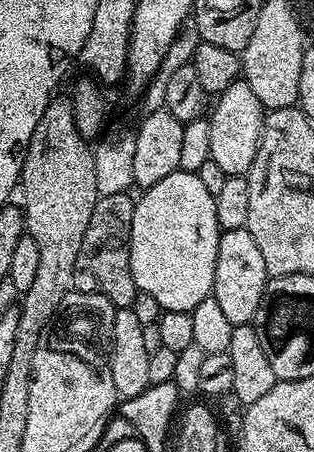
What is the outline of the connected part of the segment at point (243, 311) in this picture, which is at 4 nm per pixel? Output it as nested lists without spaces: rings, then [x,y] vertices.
[[[247,227],[221,231],[211,298],[218,301],[218,306],[224,310],[225,316],[233,325],[248,325],[255,320],[269,278],[266,261]]]

